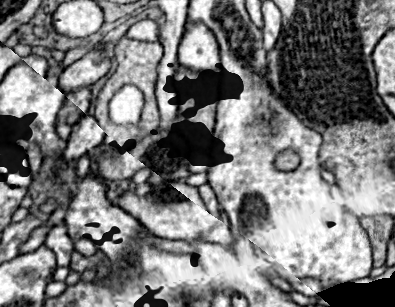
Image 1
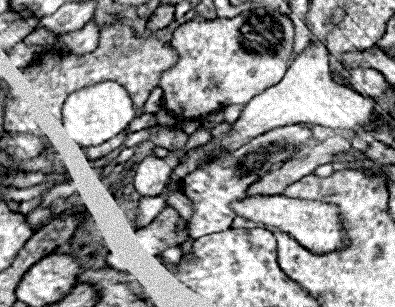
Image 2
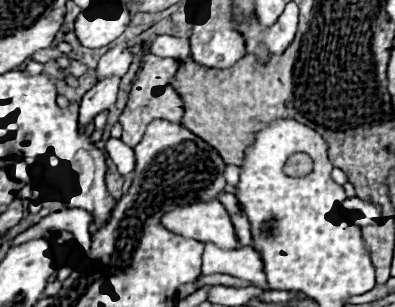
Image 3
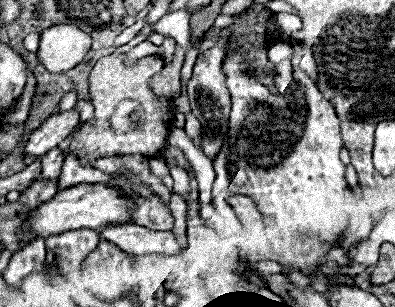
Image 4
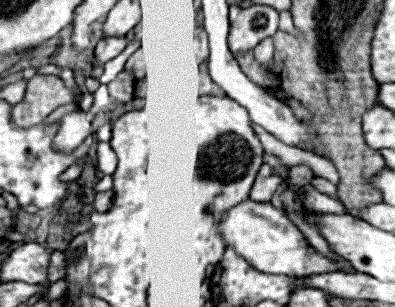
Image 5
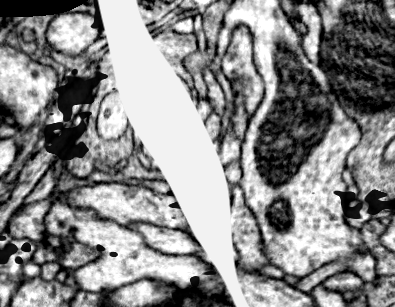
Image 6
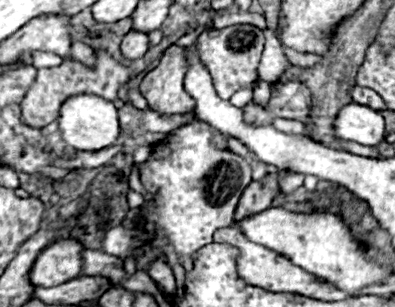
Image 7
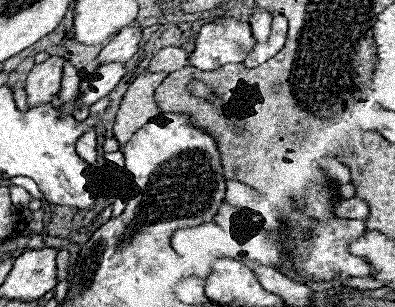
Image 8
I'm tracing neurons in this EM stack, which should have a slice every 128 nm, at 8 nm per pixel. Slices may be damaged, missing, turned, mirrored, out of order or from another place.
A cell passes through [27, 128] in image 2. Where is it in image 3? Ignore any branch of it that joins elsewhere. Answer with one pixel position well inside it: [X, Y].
[78, 69]

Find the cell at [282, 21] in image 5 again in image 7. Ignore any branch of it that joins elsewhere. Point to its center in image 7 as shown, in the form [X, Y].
[300, 59]

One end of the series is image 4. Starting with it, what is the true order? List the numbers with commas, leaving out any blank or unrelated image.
4, 6, 1, 3, 8, 5, 7, 2

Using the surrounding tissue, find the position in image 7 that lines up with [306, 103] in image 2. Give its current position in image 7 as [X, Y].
[290, 107]

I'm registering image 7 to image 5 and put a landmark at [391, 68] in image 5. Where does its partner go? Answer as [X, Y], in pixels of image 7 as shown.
[380, 75]

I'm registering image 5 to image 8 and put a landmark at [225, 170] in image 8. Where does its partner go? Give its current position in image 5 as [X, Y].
[255, 143]

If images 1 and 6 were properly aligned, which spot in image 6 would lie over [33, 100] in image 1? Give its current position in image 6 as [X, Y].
[22, 97]

